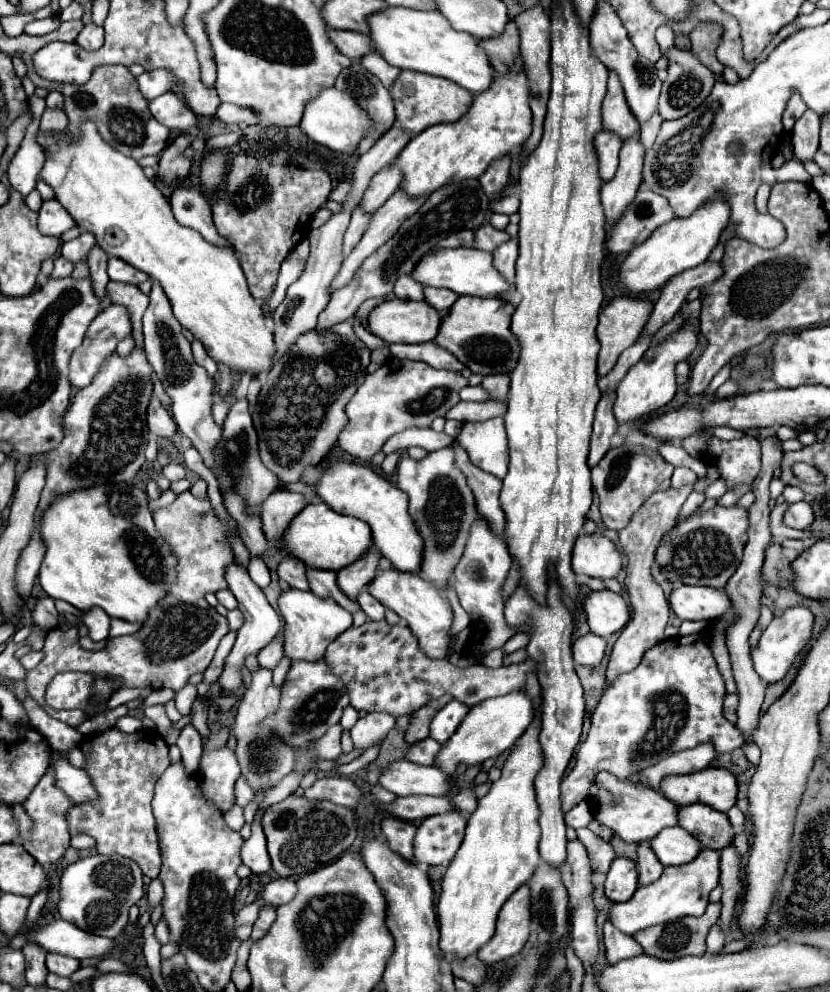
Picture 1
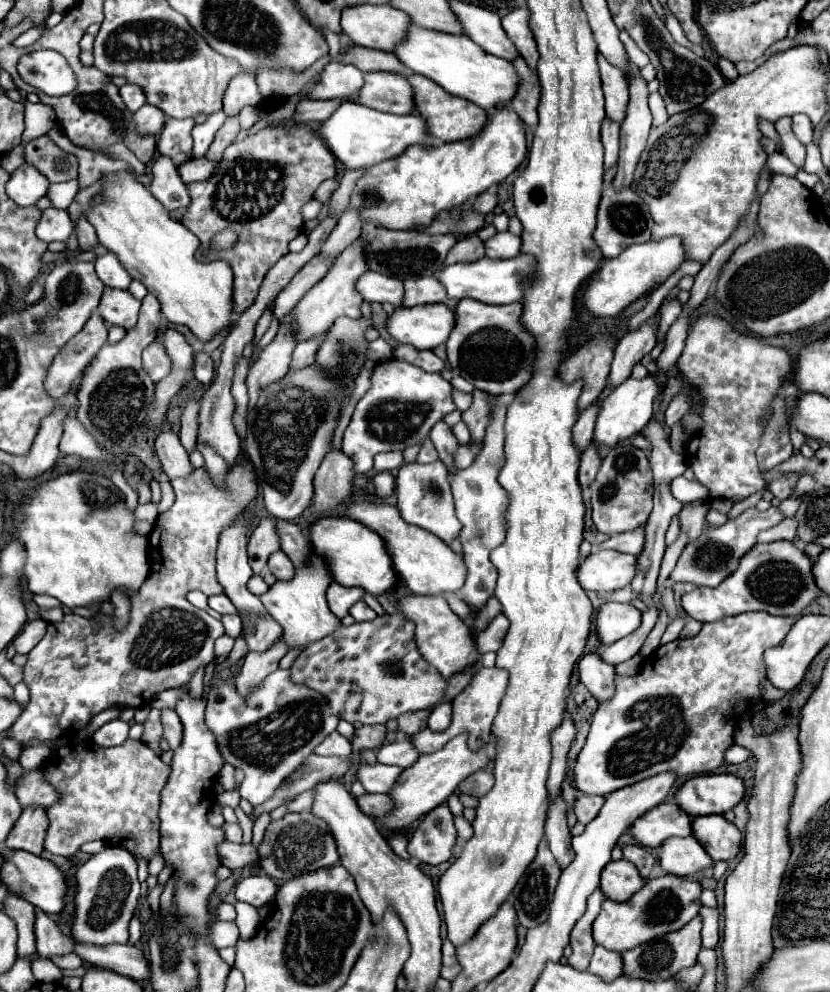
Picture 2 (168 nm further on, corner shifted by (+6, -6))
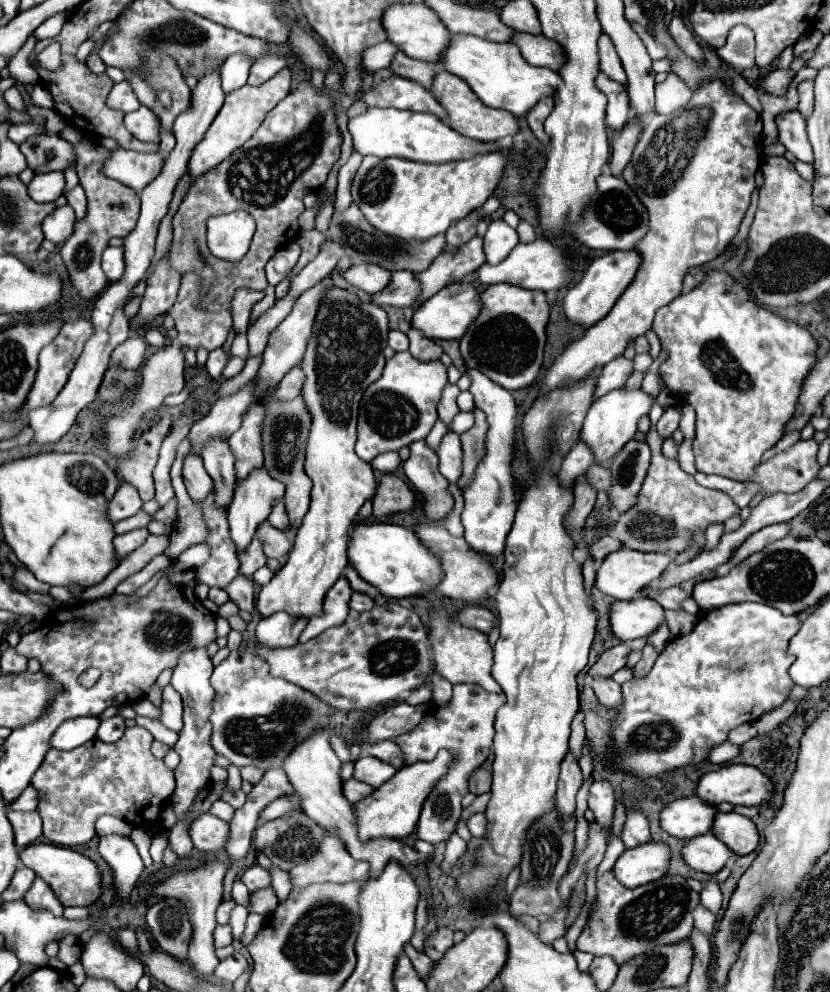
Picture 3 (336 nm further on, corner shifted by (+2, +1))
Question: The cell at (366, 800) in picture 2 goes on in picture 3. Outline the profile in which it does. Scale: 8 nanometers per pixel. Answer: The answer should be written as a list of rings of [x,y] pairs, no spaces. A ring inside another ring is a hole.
[[[356,778],[344,782],[344,794],[346,794],[346,798],[348,798],[350,802],[360,802],[362,798],[370,796],[372,792],[374,792],[374,788],[370,788],[366,782],[360,782],[360,780],[356,780]]]

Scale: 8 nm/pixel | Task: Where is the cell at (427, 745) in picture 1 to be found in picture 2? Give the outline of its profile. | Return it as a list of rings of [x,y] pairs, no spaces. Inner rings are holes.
[[[394,741],[394,743],[384,743],[378,751],[378,761],[384,765],[396,765],[402,769],[408,769],[410,765],[416,763],[418,751],[410,741]]]

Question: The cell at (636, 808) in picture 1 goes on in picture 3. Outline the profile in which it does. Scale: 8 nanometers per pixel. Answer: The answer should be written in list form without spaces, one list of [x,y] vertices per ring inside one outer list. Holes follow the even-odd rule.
[[[692,794],[664,806],[664,810],[660,812],[660,828],[674,838],[690,840],[710,830],[714,814],[714,806],[704,804],[704,800]]]

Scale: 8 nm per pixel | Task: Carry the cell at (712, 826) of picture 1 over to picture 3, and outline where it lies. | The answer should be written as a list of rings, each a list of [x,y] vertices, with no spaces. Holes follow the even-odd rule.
[[[716,812],[712,834],[738,856],[750,854],[758,846],[756,826],[746,816],[740,816],[736,812]]]

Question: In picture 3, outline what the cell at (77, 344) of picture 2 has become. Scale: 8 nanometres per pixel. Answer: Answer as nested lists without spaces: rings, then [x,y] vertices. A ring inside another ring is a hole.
[[[78,318],[74,322],[64,324],[64,328],[56,336],[56,340],[40,352],[40,368],[38,368],[38,374],[36,374],[36,382],[32,386],[32,394],[28,394],[28,402],[26,402],[28,410],[32,410],[36,406],[44,406],[44,404],[52,402],[52,398],[56,398],[56,394],[64,388],[64,382],[68,380],[68,374],[72,372],[72,366],[76,364],[76,358],[82,354],[82,348],[86,344],[86,340],[92,334],[94,334],[92,322],[86,320],[86,318]]]

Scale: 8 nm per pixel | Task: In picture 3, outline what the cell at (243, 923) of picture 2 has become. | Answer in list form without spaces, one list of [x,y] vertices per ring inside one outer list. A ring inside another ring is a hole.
[[[236,880],[234,882],[234,886],[232,886],[232,898],[238,902],[238,904],[242,904],[242,906],[250,906],[250,892],[248,892],[248,888],[240,882],[240,880]]]

